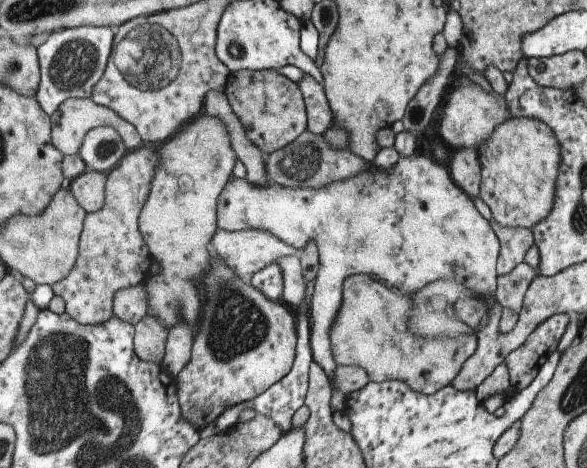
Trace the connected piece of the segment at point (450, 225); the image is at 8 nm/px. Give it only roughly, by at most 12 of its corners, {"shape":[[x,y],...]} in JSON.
{"shape":[[416,153],[322,187],[234,177],[220,227],[318,250],[312,357],[332,379],[342,286],[469,283],[500,242]]}

